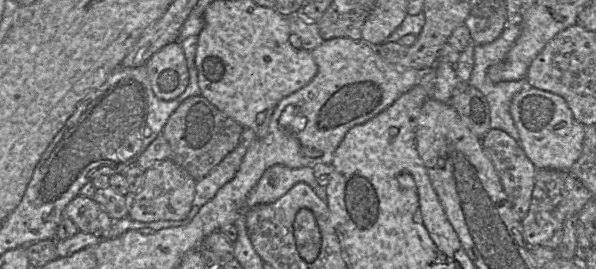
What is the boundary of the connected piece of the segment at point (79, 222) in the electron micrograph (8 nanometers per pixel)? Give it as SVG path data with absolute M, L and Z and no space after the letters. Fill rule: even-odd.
M77 195L62 212L70 219L79 232L102 235L112 226L113 220L107 212L91 198Z

